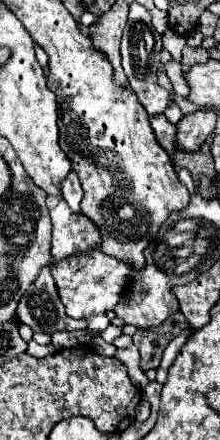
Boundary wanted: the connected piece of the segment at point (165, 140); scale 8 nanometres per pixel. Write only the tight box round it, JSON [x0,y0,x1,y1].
[151,115,177,159]

